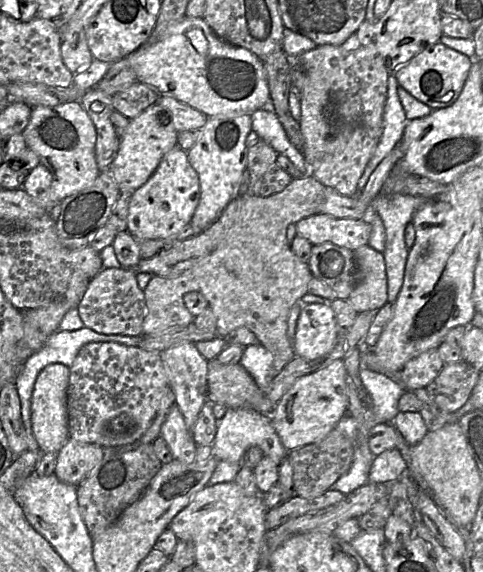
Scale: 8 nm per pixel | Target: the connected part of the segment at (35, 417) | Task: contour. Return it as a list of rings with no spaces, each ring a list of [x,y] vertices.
[[[60,363],[45,366],[38,374],[31,398],[31,423],[39,450],[43,453],[57,453],[69,439],[67,388],[69,368]]]

